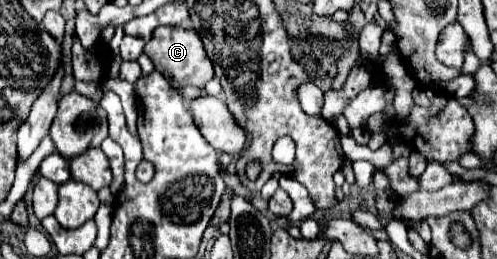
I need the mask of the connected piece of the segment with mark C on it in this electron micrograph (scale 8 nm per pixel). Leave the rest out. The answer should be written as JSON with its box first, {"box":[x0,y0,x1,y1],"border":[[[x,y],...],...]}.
{"box":[145,27,213,87],"border":[[[157,27],[151,41],[145,45],[145,53],[149,59],[155,63],[155,69],[165,75],[169,81],[177,83],[179,87],[193,85],[193,87],[203,87],[209,79],[213,79],[213,63],[205,53],[203,41],[195,29],[185,29],[185,27]]]}

